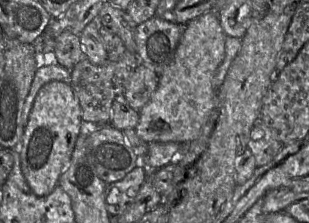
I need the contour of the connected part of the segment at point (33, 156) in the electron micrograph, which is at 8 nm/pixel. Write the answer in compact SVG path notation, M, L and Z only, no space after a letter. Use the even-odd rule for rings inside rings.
M54 80L40 88L19 147L22 172L35 195L47 196L59 185L59 178L69 166L75 142L84 125L82 109L70 83Z

